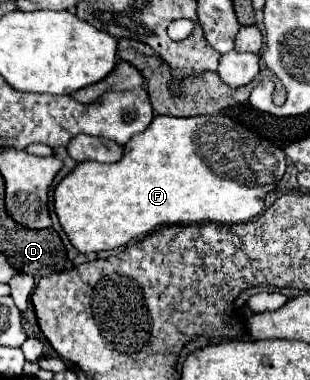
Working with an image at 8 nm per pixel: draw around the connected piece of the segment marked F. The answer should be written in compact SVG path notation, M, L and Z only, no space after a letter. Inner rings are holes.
M225 114L215 116L155 116L153 122L125 144L125 156L115 164L81 162L55 188L55 212L71 244L83 252L115 250L163 224L241 224L261 214L265 196L285 174L285 154L269 140L247 130Z

